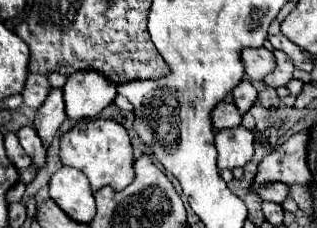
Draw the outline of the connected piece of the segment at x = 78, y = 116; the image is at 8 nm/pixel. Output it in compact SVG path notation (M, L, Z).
M75 73L67 79L63 87L65 113L71 121L97 117L99 111L113 103L117 91L99 73Z

